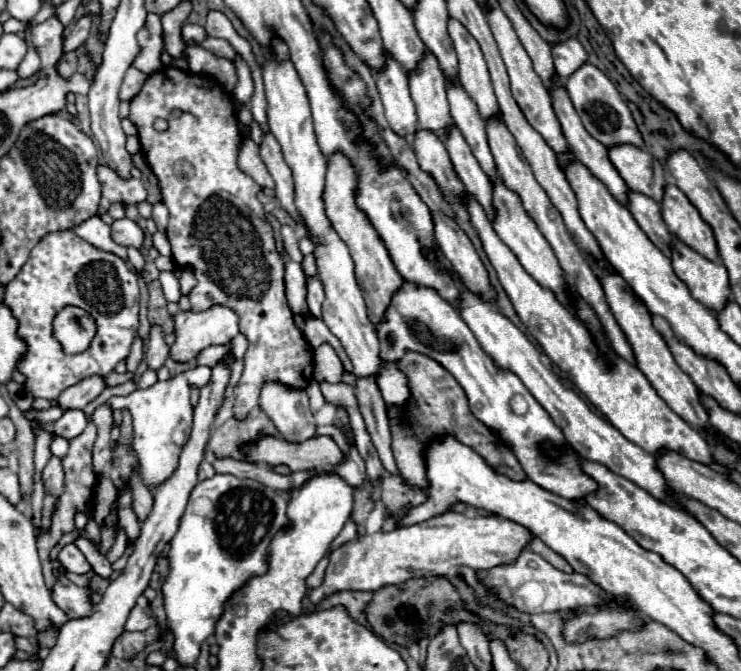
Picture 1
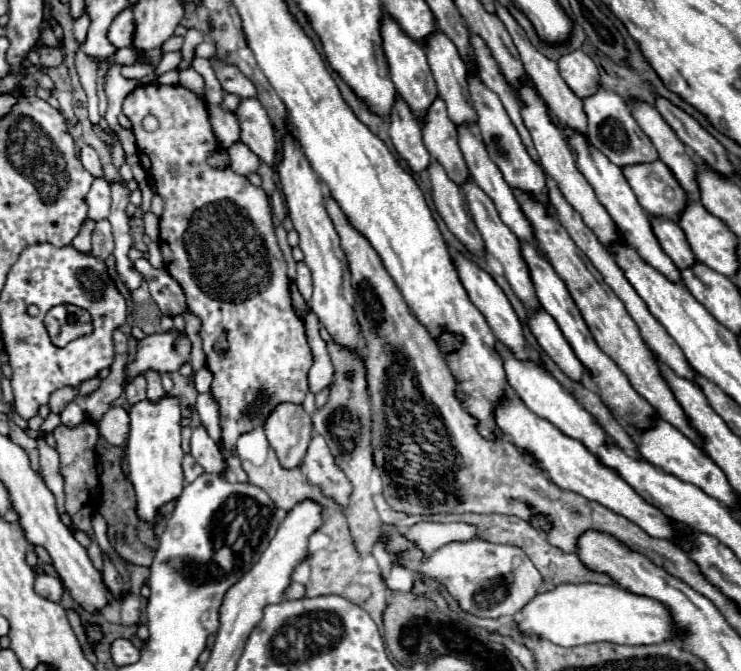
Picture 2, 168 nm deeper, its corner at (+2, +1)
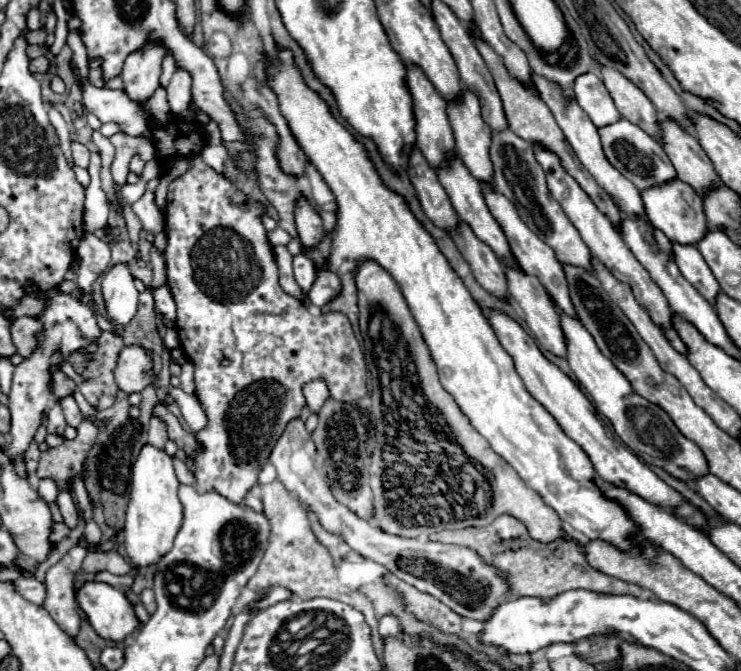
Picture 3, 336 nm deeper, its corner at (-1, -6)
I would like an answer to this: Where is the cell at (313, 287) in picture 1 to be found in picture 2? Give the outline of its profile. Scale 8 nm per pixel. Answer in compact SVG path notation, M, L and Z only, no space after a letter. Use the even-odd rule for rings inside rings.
M298 263L296 285L298 285L304 301L310 301L310 297L312 297L312 277L310 277L310 269L304 263Z

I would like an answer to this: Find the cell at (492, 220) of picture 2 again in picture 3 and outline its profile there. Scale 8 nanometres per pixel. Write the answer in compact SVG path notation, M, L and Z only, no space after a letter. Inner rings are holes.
M507 270L509 292L511 298L525 312L525 322L537 342L555 356L567 356L567 342L561 330L561 320L555 304L549 294L543 290L541 282L531 274L515 274L515 270Z

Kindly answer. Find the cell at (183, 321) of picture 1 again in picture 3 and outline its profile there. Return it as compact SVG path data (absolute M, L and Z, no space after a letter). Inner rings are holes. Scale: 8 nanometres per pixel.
M125 346L121 350L113 376L117 388L127 394L141 392L147 384L153 384L157 378L153 374L153 364L147 350L139 350L139 346Z

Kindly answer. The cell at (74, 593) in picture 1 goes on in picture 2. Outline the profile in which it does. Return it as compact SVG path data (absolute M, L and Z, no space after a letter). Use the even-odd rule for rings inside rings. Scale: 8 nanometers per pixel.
M38 575L36 577L36 593L42 595L44 599L50 599L50 601L56 601L60 603L62 601L62 595L64 595L64 585L58 577L50 577L50 575Z

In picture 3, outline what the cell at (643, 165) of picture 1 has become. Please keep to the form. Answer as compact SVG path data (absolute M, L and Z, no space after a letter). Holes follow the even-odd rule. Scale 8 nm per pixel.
M675 180L675 182L667 182L667 186L659 186L659 190L643 190L641 196L643 196L645 214L649 222L661 232L665 232L665 236L671 242L699 244L705 238L709 226L703 214L703 202L701 202L701 196L689 184Z

